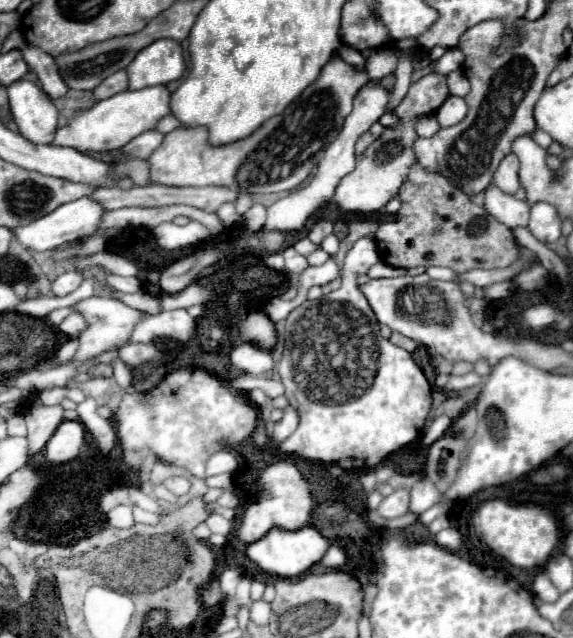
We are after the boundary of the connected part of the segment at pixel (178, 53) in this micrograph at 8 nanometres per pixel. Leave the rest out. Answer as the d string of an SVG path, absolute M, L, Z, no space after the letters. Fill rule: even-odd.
M160 38L142 48L128 66L130 90L170 84L184 76L186 60L182 44L172 38Z

